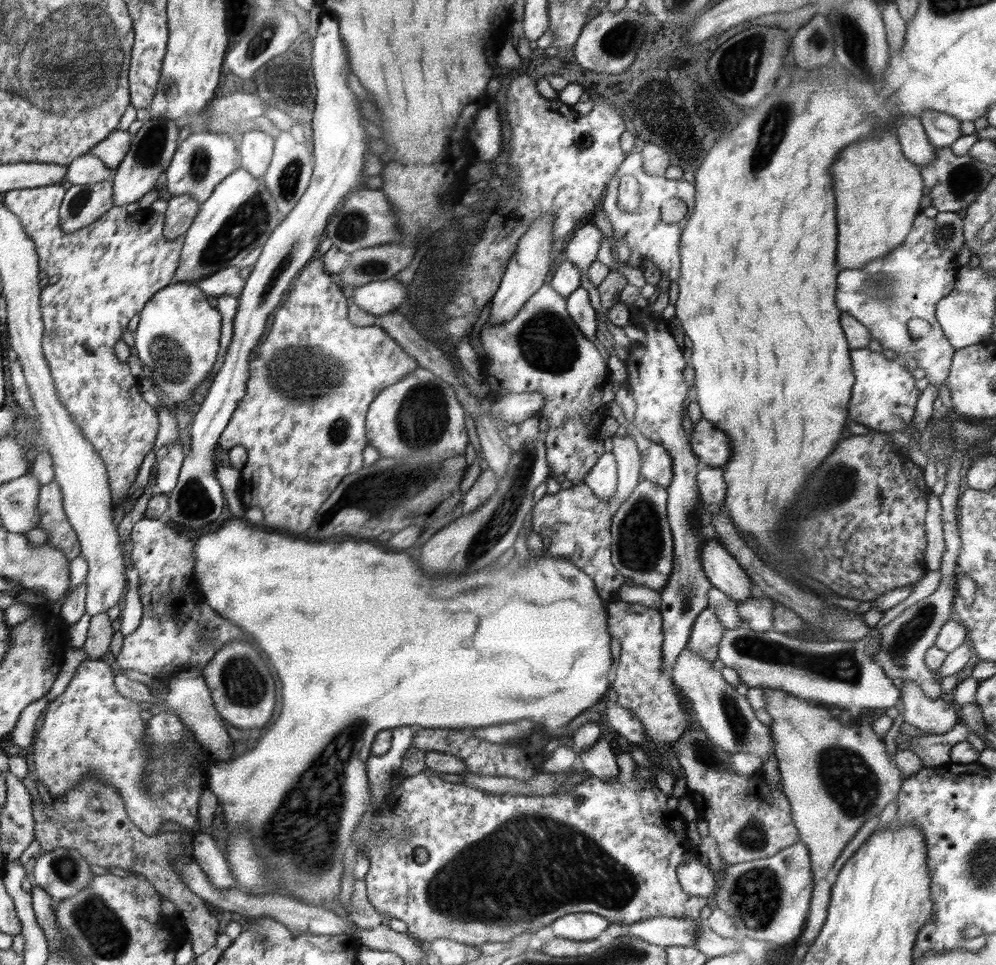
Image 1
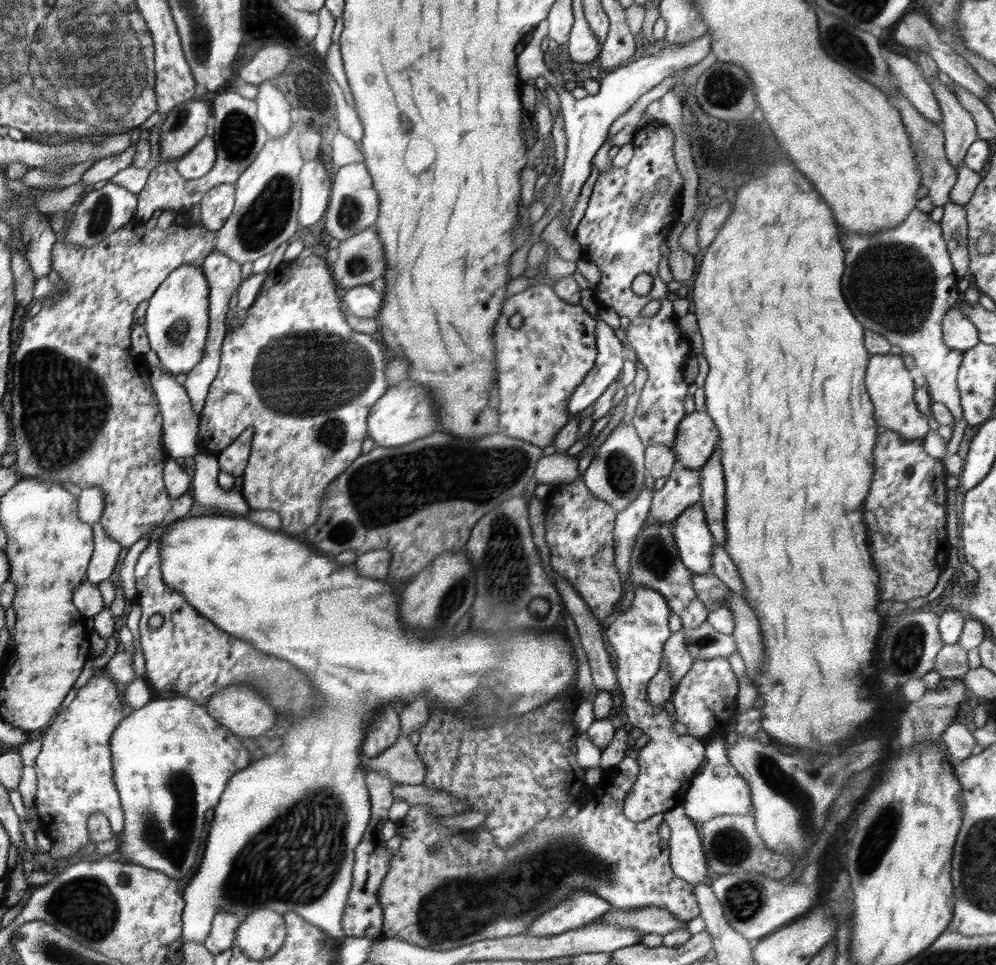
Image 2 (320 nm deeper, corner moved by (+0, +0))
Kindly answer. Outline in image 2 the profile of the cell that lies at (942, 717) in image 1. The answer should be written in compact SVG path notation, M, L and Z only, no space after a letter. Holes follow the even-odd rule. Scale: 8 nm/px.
M957 720L946 727L941 739L952 766L970 758L971 750L977 745L972 732Z

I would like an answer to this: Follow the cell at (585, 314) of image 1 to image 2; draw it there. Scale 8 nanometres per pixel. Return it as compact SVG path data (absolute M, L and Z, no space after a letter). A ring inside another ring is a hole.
M595 318L595 321L597 358L594 368L576 387L573 396L566 401L568 414L580 413L593 406L622 373L625 360L622 342L616 337L615 330L602 319Z

